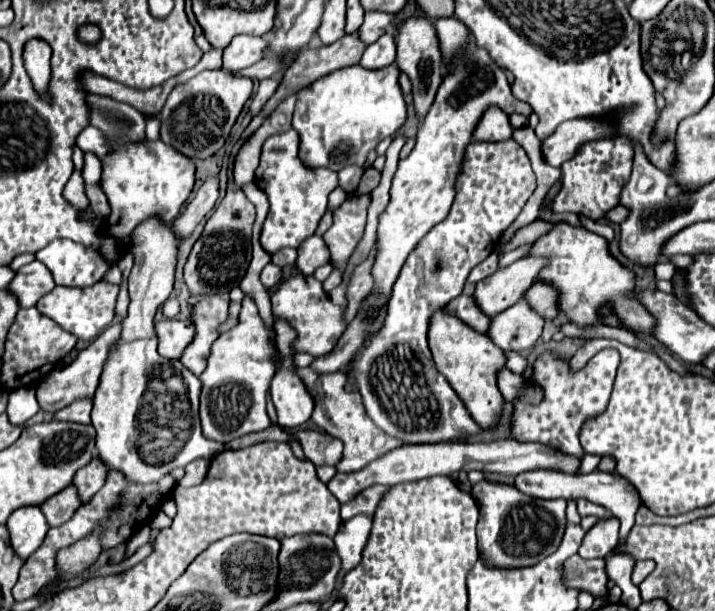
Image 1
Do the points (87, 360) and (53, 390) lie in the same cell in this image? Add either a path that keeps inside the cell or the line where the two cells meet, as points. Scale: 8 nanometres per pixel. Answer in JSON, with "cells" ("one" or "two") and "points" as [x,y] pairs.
{"cells":"one","points":[[69,376]]}

